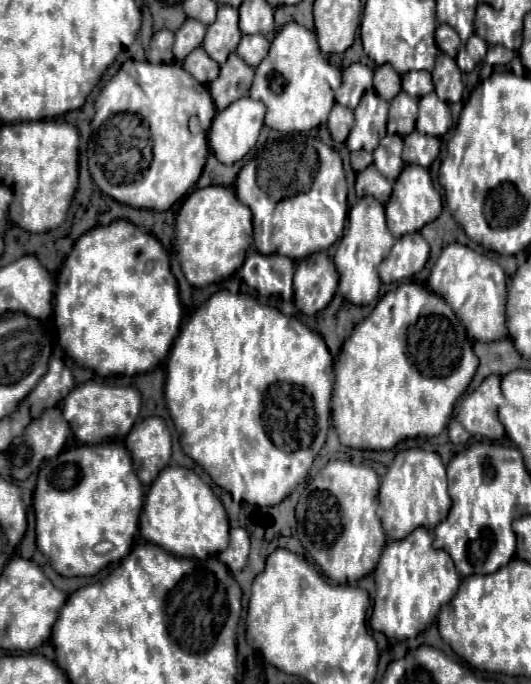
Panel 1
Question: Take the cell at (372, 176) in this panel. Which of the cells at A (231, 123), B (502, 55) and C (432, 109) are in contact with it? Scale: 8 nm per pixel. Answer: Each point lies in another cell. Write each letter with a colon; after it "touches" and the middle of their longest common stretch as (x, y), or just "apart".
A: apart
B: apart
C: apart

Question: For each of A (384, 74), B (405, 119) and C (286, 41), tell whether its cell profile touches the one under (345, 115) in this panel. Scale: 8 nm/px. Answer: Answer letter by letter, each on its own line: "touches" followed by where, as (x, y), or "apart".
A: apart
B: apart
C: touches (329, 113)

